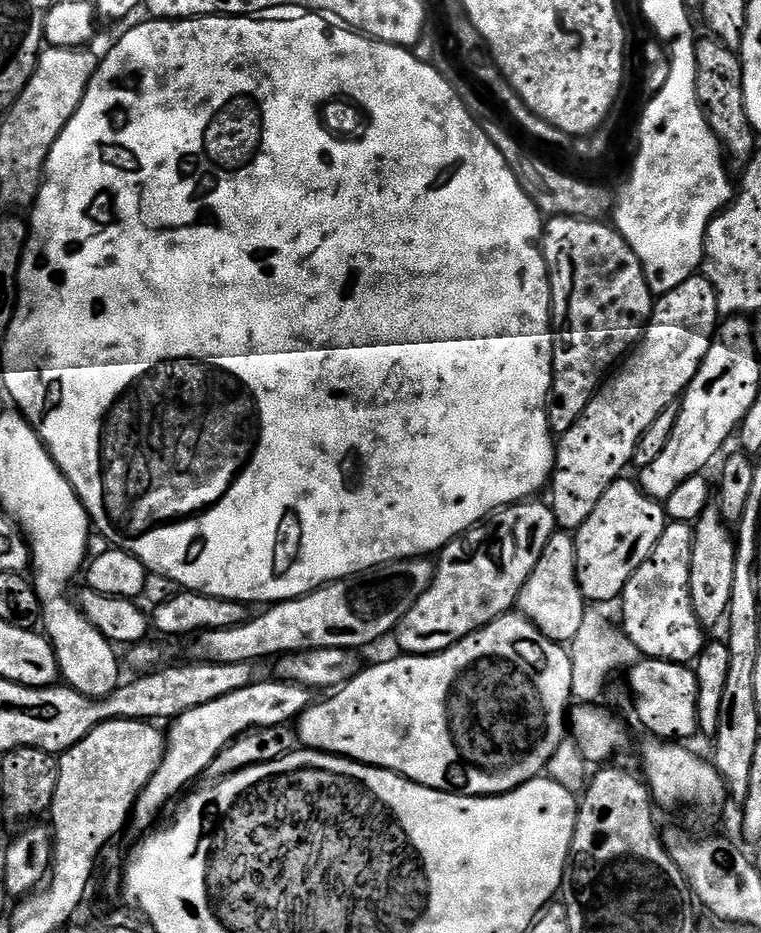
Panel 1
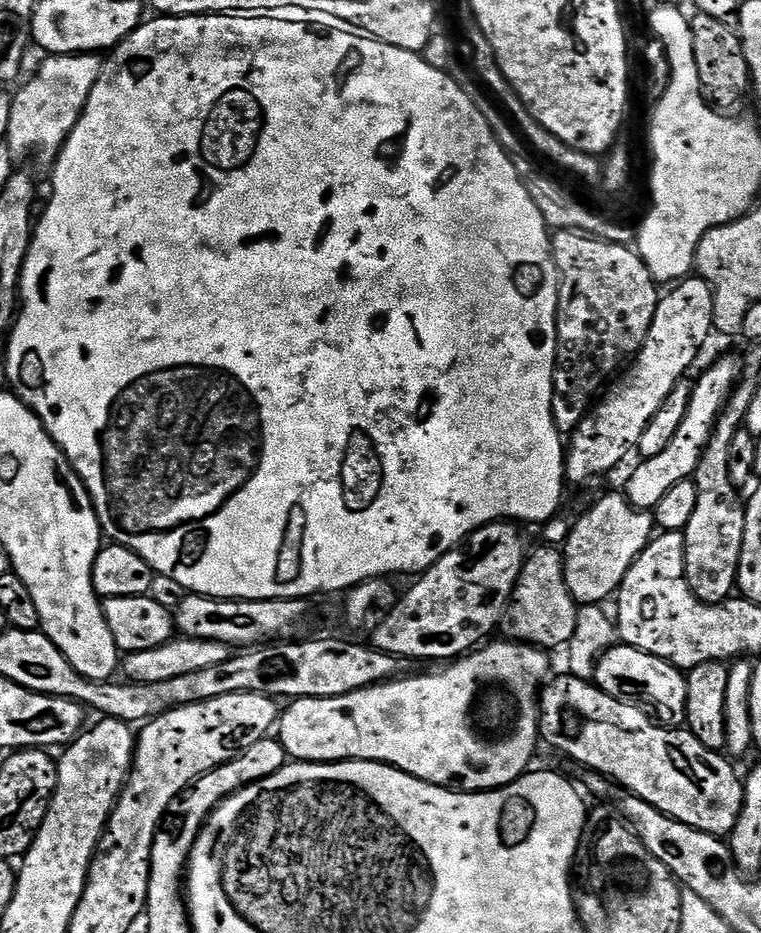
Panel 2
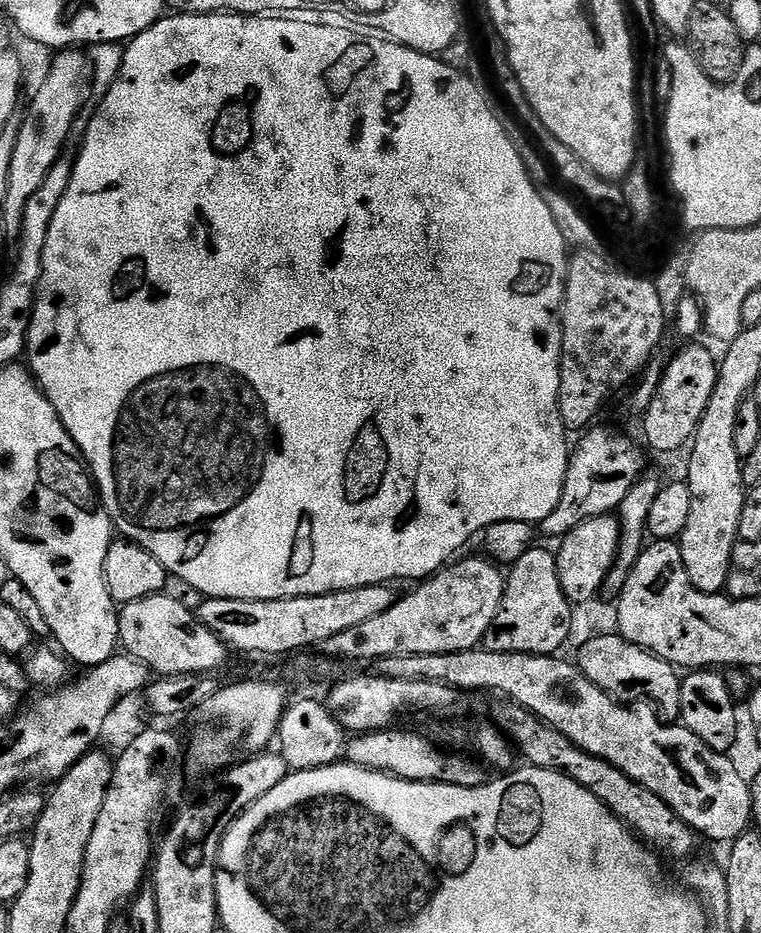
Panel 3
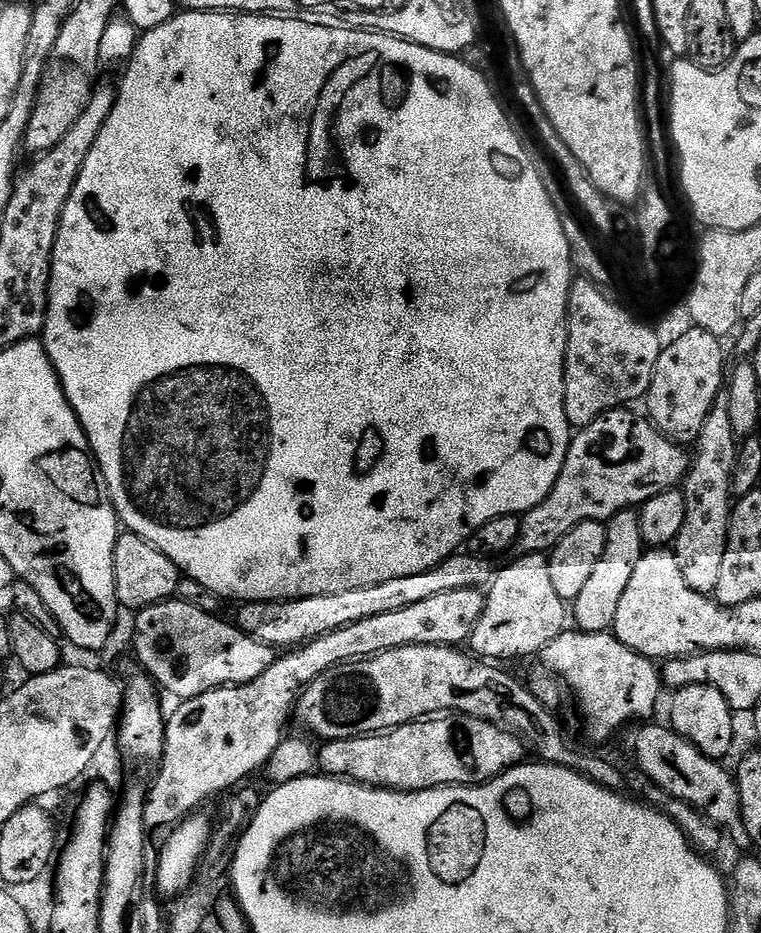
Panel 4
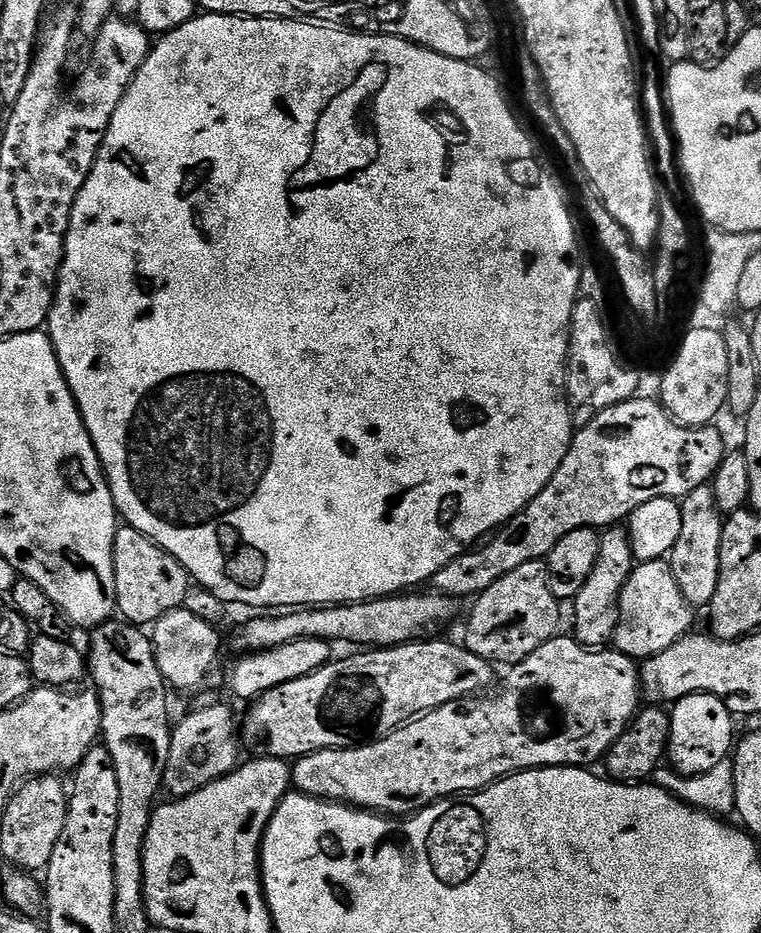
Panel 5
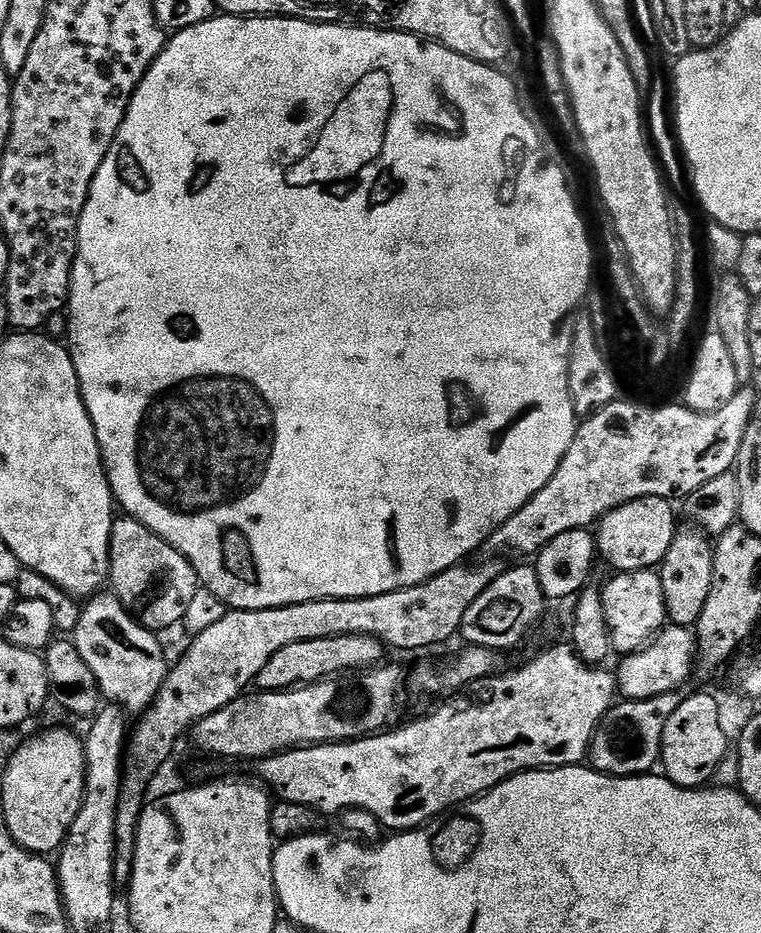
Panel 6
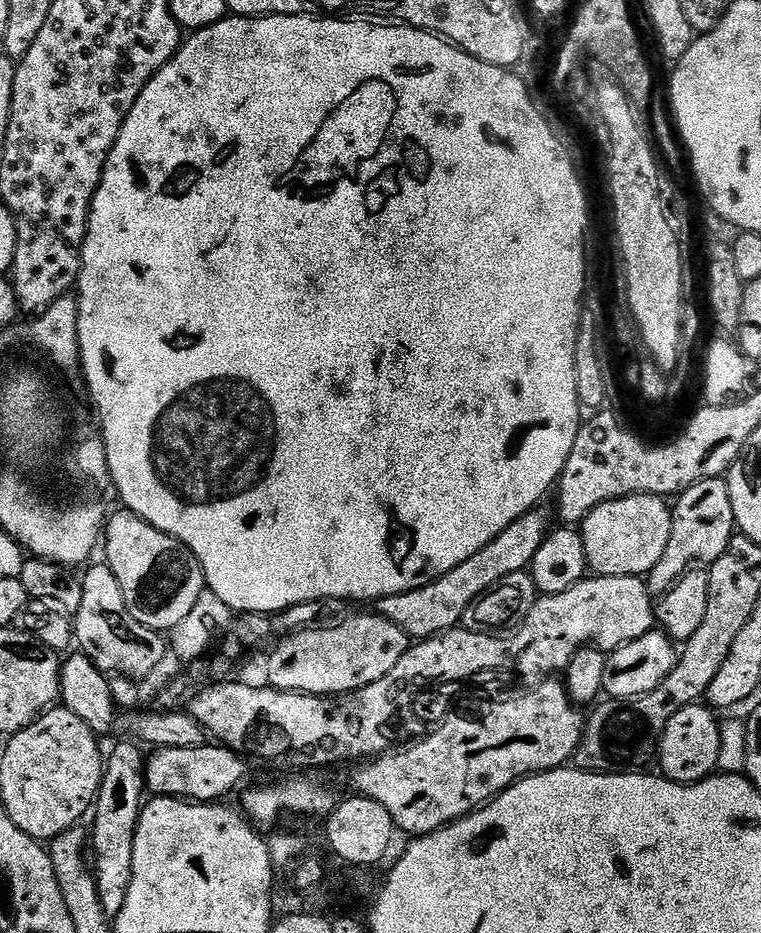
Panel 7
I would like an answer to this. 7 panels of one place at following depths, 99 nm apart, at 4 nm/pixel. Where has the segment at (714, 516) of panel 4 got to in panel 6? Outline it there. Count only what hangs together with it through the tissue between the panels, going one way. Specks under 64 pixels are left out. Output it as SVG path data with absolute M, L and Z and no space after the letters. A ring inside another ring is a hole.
M699 526L677 527L676 536L666 550L663 564L659 565L662 594L666 598L668 620L675 627L691 629L706 610L710 586L714 582L714 544L707 532Z

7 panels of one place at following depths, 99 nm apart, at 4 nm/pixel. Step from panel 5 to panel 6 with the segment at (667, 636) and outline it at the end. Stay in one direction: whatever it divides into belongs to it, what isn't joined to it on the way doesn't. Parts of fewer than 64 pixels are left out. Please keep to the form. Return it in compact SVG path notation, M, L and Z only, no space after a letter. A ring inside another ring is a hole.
M656 570L621 572L613 577L613 580L602 588L608 631L612 634L612 651L616 654L639 652L660 635L668 620L660 573Z

